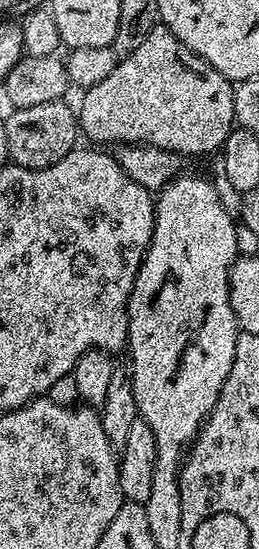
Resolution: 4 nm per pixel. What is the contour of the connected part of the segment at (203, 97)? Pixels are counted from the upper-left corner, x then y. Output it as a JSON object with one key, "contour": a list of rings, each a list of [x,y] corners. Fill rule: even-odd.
{"contour":[[[162,23],[146,35],[142,47],[128,57],[116,62],[114,71],[102,79],[102,83],[83,90],[84,102],[78,105],[78,129],[89,137],[89,142],[112,141],[111,143],[139,143],[162,147],[171,153],[196,157],[199,153],[223,150],[224,140],[232,134],[236,120],[233,82],[227,81],[210,63],[190,51]]]}

